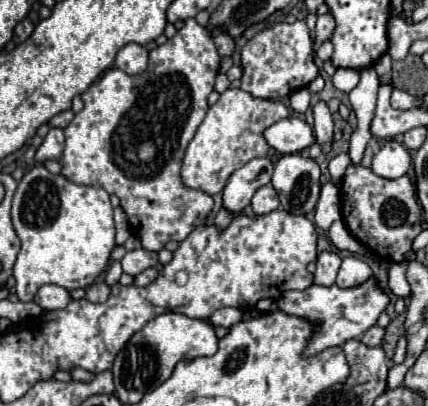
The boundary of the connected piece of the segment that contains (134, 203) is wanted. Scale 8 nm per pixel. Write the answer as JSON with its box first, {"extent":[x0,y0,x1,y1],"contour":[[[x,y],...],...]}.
{"extent":[60,19,220,251],"contour":[[[186,19],[186,25],[164,45],[150,51],[148,69],[142,75],[128,75],[116,67],[108,69],[84,93],[84,109],[74,115],[64,129],[66,149],[60,159],[62,175],[78,185],[96,185],[120,199],[132,231],[144,249],[160,251],[168,241],[184,241],[198,225],[206,221],[214,207],[212,195],[200,189],[188,189],[182,183],[180,167],[188,143],[200,127],[208,111],[208,95],[214,91],[214,81],[220,67],[220,55],[214,47],[212,35],[196,19]]]}

